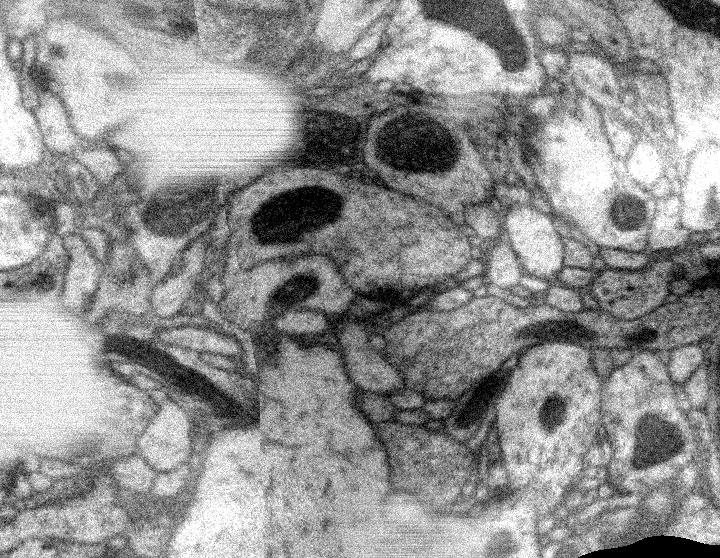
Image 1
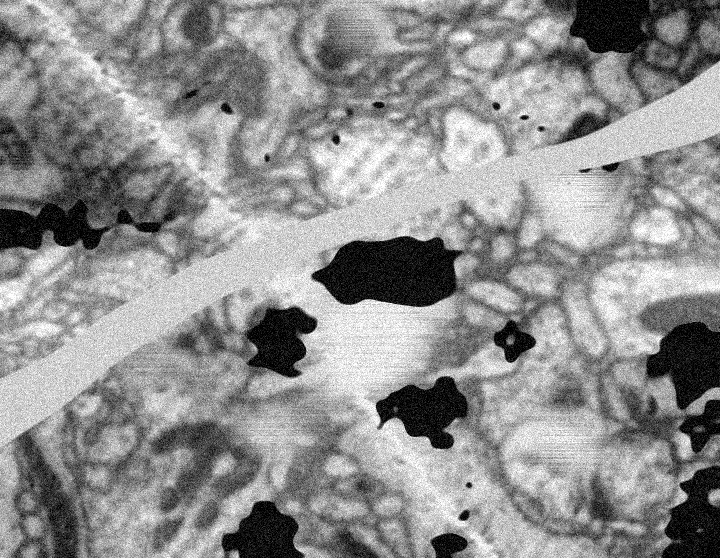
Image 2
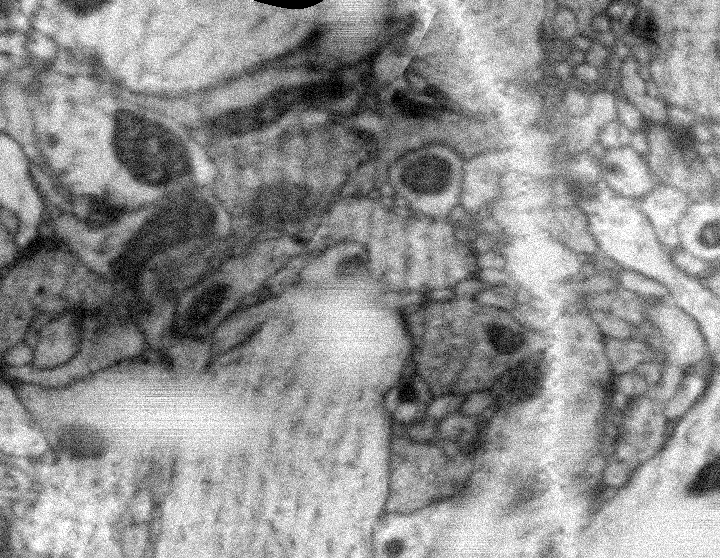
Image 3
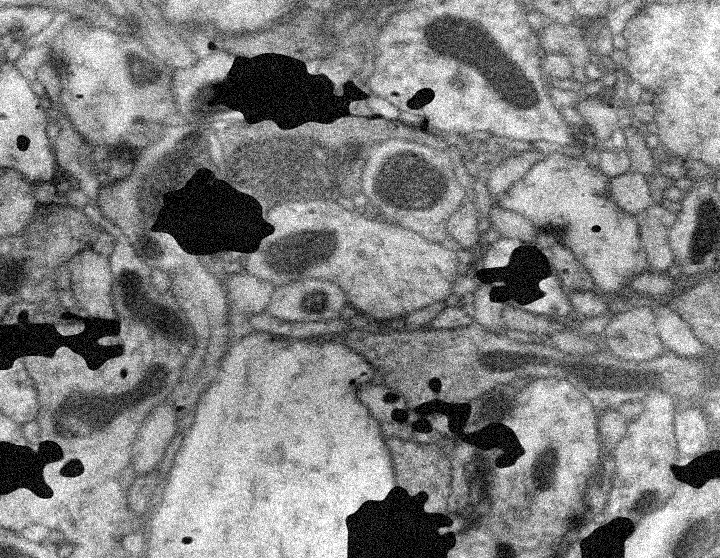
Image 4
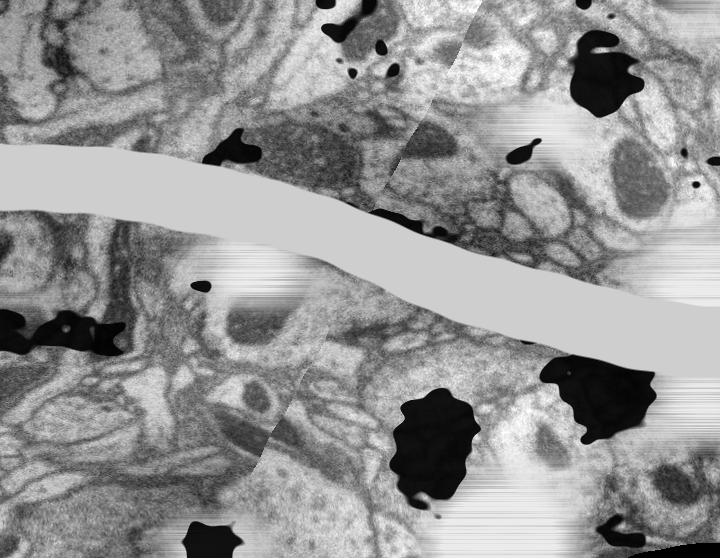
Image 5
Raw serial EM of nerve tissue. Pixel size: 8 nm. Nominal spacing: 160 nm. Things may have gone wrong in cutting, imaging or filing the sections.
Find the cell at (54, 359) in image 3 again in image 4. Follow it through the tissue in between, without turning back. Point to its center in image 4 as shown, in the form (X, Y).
(90, 272)

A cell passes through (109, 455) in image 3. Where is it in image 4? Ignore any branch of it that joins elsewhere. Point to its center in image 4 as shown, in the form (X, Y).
(95, 381)

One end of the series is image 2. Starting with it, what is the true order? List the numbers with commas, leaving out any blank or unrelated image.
2, 5, 1, 4, 3

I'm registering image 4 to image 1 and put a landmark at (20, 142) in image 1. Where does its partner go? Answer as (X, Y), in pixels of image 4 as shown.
(32, 120)

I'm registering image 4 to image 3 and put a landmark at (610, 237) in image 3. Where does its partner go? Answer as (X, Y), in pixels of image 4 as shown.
(598, 264)

